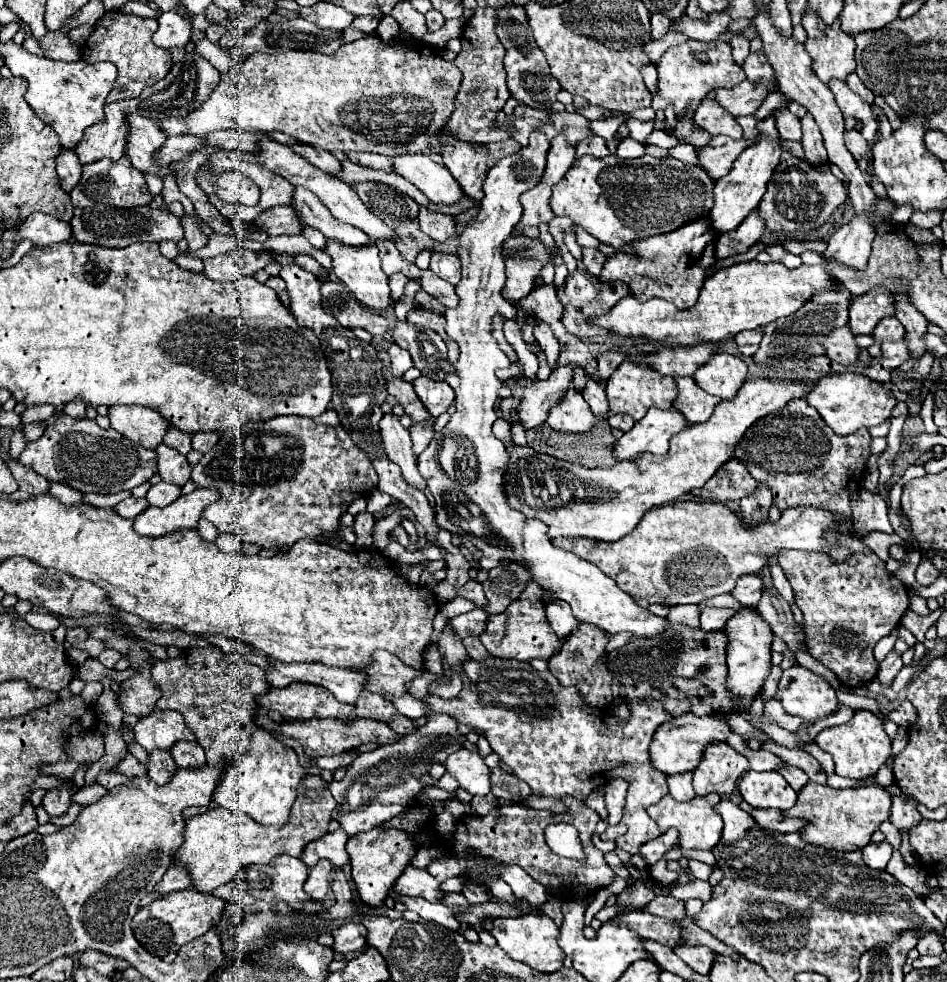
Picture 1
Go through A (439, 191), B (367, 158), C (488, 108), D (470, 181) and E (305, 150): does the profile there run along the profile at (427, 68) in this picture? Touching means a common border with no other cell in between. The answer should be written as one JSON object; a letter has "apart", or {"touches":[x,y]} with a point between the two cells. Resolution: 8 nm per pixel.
{"A":{"touches":[409,152]},"B":{"touches":[369,151]},"C":{"touches":[456,94]},"D":{"touches":[433,135]},"E":{"touches":[317,147]}}

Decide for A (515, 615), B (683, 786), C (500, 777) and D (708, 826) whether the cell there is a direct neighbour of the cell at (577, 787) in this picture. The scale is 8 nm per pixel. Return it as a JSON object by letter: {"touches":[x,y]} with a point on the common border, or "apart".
{"A":{"touches":[508,659]},"B":{"touches":[667,784]},"C":{"touches":[523,781]},"D":{"touches":[652,817]}}

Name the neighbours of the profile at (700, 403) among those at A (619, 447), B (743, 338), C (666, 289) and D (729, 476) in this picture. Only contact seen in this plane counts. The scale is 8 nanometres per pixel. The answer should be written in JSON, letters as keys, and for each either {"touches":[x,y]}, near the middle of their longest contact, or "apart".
{"A":{"touches":[682,415]},"B":"apart","C":"apart","D":"apart"}

